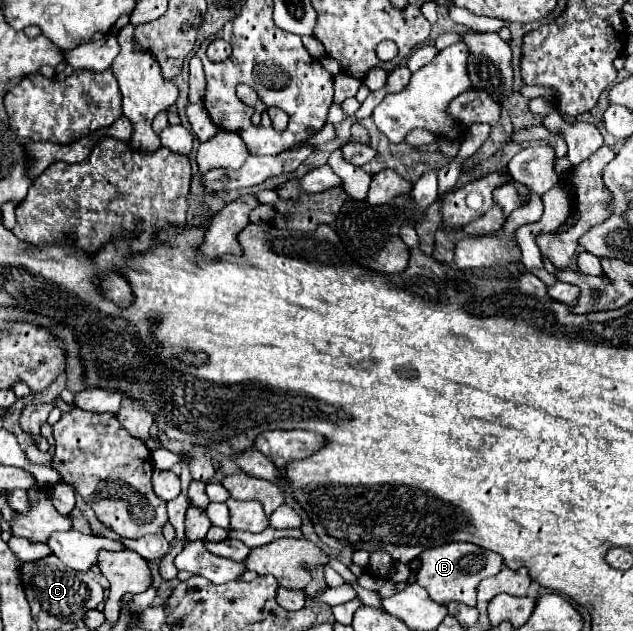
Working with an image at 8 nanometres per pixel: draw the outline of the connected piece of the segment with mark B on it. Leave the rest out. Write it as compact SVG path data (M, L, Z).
M447 543L447 545L441 545L441 547L433 547L433 549L427 549L425 553L419 555L419 569L413 573L413 569L407 565L407 563L397 563L395 565L395 571L393 575L389 577L393 583L399 583L399 581L407 581L407 579L415 579L415 583L419 583L421 587L427 589L429 597L441 605L447 605L451 601L459 601L459 603L465 603L469 607L475 607L477 605L477 585L489 577L489 575L497 575L503 567L503 557L493 553L493 551L487 551L487 549L481 549L473 543Z

